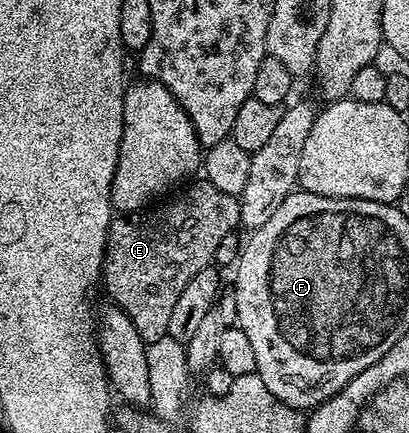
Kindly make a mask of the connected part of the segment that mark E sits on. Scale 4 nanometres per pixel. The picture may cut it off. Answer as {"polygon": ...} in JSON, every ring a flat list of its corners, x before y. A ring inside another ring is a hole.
{"polygon":[[211,186,203,187,204,188,192,188,181,198,181,200,172,200,169,204,161,203,159,206,152,206,147,210,141,210,139,212,113,215,112,224,108,228,108,244,104,248,102,288,105,288,105,290,108,291,108,296,112,299,109,301,111,301,115,307,121,308,130,318,130,322,134,322,134,330,138,330,138,334,144,339,145,345,152,344,155,340,160,340,163,336,168,335,170,314,174,311,174,306,178,303,178,298,182,298,182,290,186,290,186,282,190,282,190,278,194,278,194,274,198,274,198,270,209,267,209,265,216,259,216,251,222,242,222,238,233,235,233,233,241,227,239,199,230,194,222,194]]}

